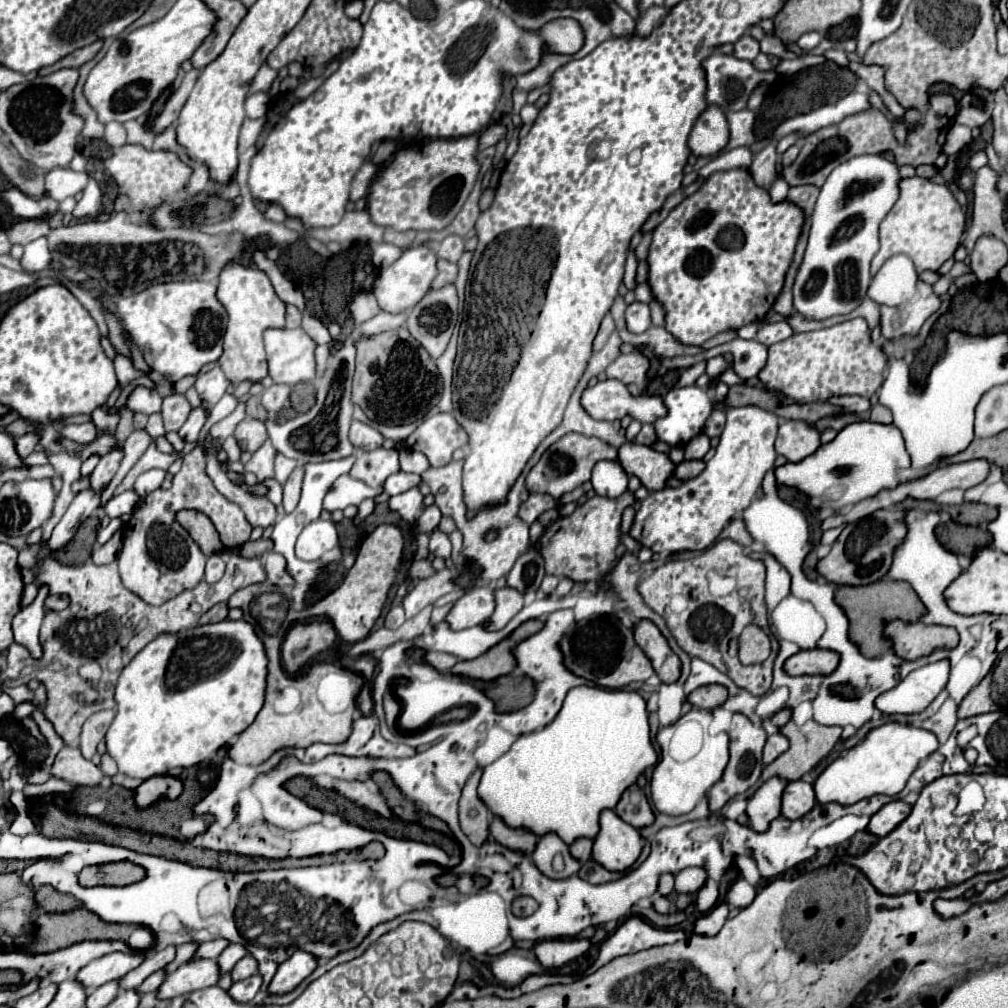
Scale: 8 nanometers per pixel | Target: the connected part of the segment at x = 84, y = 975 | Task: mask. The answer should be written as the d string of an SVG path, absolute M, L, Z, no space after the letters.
M113 952L113 954L93 960L85 968L81 968L75 978L89 990L89 988L97 988L101 984L107 984L111 980L123 978L129 970L137 968L141 962L143 962L141 954Z

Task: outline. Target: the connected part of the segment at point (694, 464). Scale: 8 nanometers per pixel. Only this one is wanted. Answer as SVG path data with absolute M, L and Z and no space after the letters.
M685 460L681 464L677 464L677 470L675 470L675 478L681 478L681 480L689 480L689 478L695 478L697 474L701 474L705 470L705 462L703 460Z

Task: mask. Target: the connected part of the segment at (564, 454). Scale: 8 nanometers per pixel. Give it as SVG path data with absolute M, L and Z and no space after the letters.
M569 432L563 438L559 438L549 450L539 458L539 462L531 468L531 472L525 478L525 488L535 494L535 492L545 492L553 498L559 498L567 492L573 492L587 480L591 480L591 470L599 460L613 460L617 462L617 450L615 446L609 446L607 442L601 442L599 438L589 438L583 434Z

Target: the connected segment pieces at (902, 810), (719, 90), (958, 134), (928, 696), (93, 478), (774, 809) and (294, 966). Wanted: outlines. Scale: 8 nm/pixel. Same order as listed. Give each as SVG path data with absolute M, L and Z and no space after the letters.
M901 800L889 802L877 814L871 816L869 826L865 830L877 838L883 838L909 814L909 810L911 810L911 804L905 804Z
M711 54L705 62L703 68L707 72L707 102L715 104L725 110L743 110L747 106L749 96L755 92L755 88L763 82L773 84L777 80L775 70L759 71L752 62L739 60L739 58L729 58L727 54Z
M953 124L951 130L949 130L949 134L947 134L947 140L945 140L943 152L951 156L951 154L959 152L963 146L967 146L971 140L973 140L973 136L971 136L971 128L969 128L969 126Z
M941 660L913 670L895 688L883 692L875 700L875 708L883 714L915 714L925 710L933 698L945 688L949 662Z
M115 450L115 452L109 452L107 456L103 456L97 464L97 468L93 470L93 474L89 476L89 482L91 482L91 490L101 494L103 488L111 482L111 478L115 476L117 468L119 468L119 462L123 458L123 450Z
M771 778L751 796L747 804L747 816L749 816L749 826L753 830L757 832L769 830L769 822L781 816L781 796L785 786L787 786L785 780Z
M297 950L287 962L279 966L277 974L273 976L273 982L267 988L269 994L287 994L295 990L315 968L317 968L317 960L311 954Z

